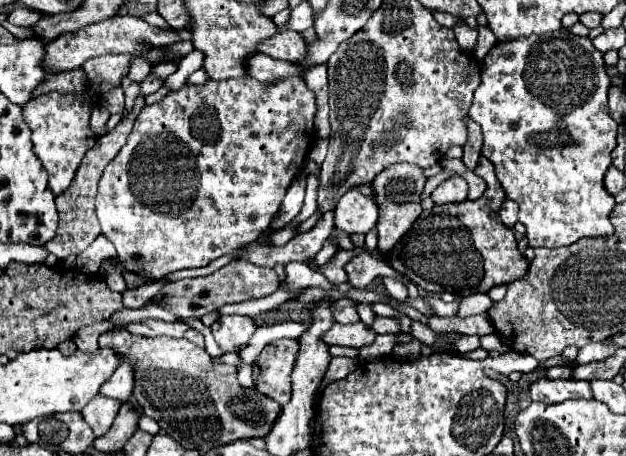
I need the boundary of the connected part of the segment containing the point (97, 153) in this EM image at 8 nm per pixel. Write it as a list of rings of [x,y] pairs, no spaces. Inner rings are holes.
[[[140,94],[132,106],[132,110],[128,114],[124,114],[124,118],[120,120],[120,124],[110,130],[108,134],[104,134],[102,138],[98,138],[98,142],[94,144],[92,150],[88,150],[88,154],[84,156],[80,170],[76,174],[76,178],[72,180],[72,186],[68,188],[68,192],[56,196],[56,206],[58,206],[58,214],[60,214],[60,224],[58,224],[58,234],[52,242],[48,242],[48,250],[58,256],[58,258],[66,258],[70,254],[80,254],[82,250],[86,250],[98,236],[100,236],[100,224],[94,212],[94,198],[96,198],[96,190],[98,190],[98,180],[100,174],[104,172],[104,168],[110,164],[110,160],[114,160],[114,156],[120,152],[120,148],[126,144],[126,138],[134,126],[134,120],[138,118],[140,110],[144,108],[144,94]]]

